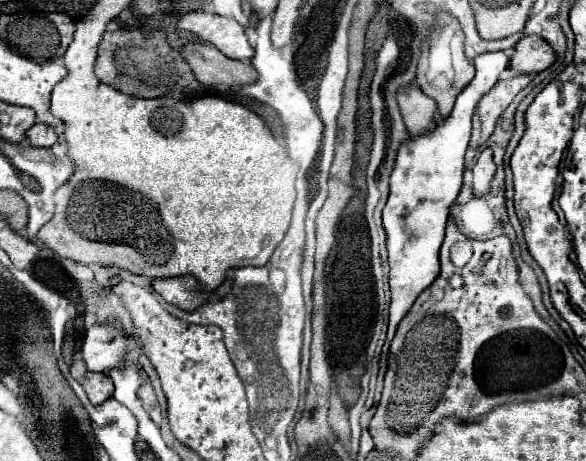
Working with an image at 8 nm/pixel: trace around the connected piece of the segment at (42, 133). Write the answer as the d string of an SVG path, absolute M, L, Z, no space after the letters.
M35 123L35 127L27 131L27 139L33 147L53 147L59 141L53 127L45 123Z

